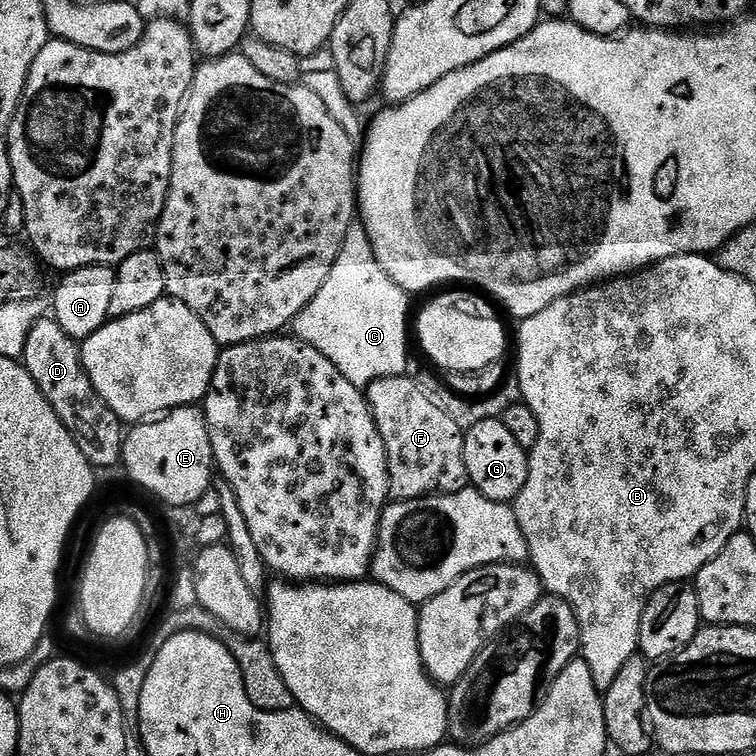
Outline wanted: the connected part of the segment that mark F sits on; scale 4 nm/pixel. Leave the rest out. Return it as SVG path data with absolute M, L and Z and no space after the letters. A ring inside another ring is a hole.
M405 374L402 376L391 376L390 378L378 378L369 384L366 389L366 399L372 408L372 417L378 426L378 434L382 434L382 442L386 446L386 458L388 459L388 473L390 474L390 490L389 497L392 500L417 500L423 496L431 496L438 492L460 492L462 489L469 487L470 481L468 471L466 470L466 462L464 461L464 433L465 429L458 426L458 422L454 422L454 418L450 418L450 414L446 414L446 410L441 404L437 404L430 394L426 394L426 390L422 390L422 386L418 386L418 382L411 376Z

